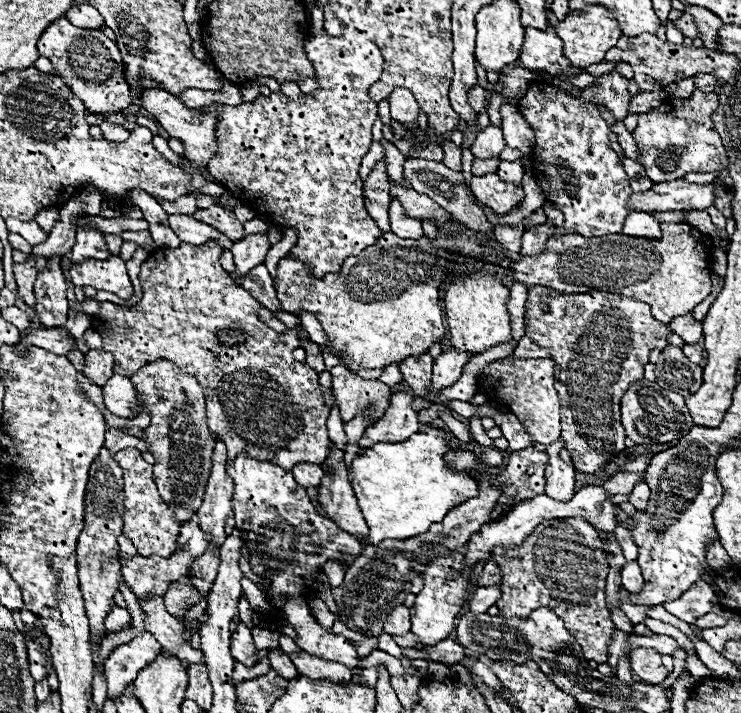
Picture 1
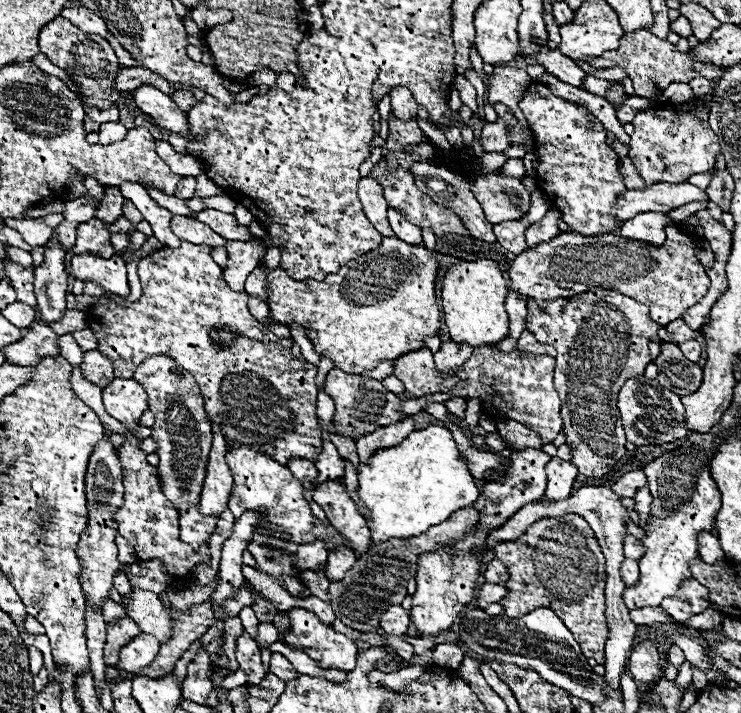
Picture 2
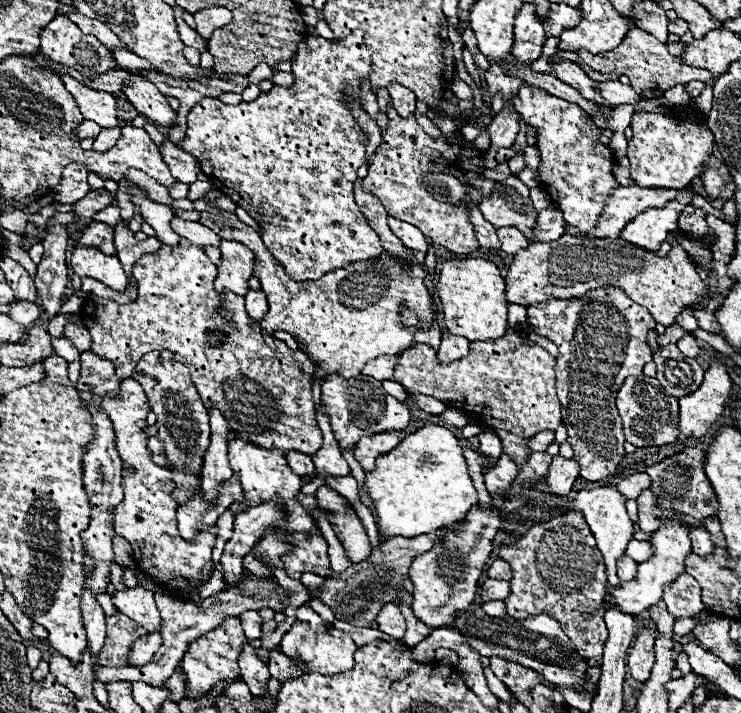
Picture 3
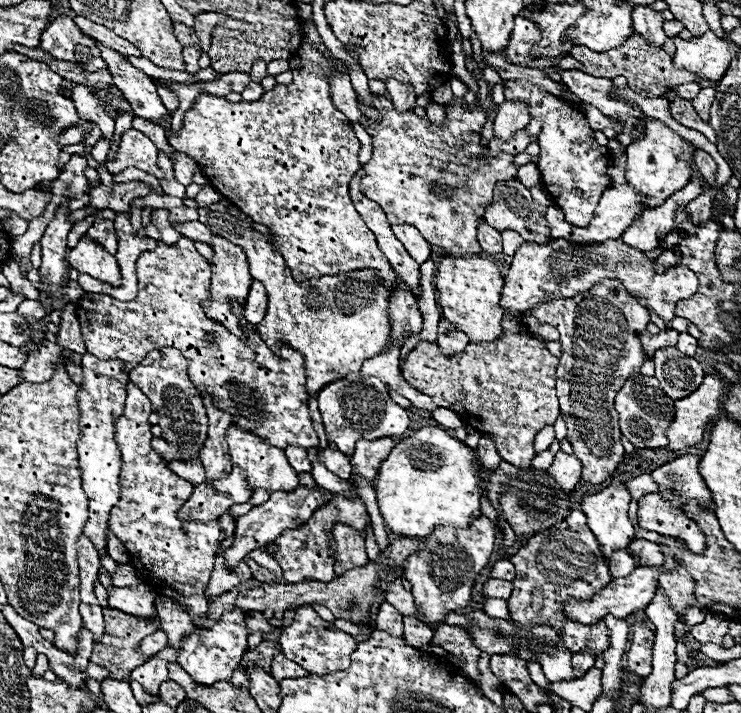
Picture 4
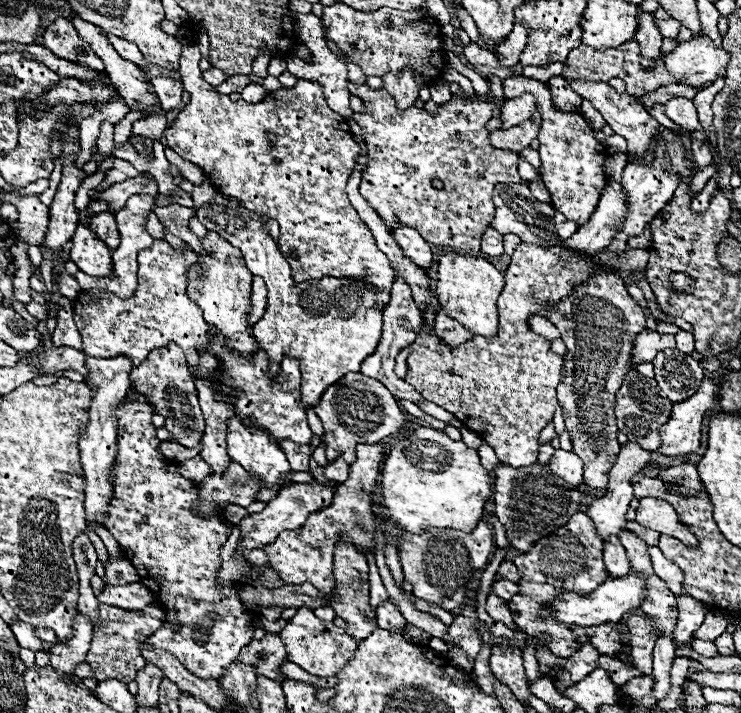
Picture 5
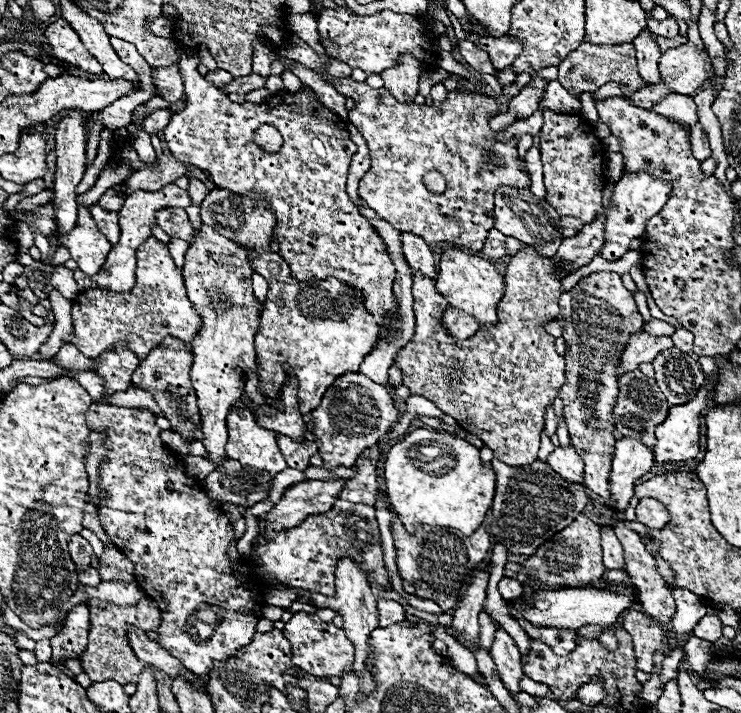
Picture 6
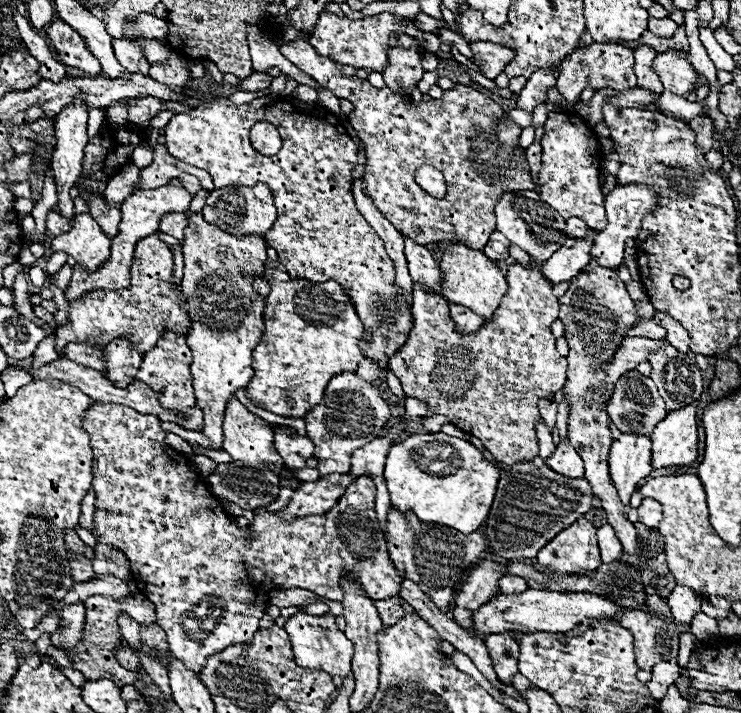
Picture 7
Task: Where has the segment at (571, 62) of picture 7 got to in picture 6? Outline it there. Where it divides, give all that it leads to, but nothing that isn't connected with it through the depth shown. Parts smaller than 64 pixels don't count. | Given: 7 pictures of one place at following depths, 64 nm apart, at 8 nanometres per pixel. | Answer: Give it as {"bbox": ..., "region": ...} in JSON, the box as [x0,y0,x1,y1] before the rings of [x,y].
{"bbox":[558,44,648,96],"region":[[[580,44],[570,56],[566,56],[558,64],[558,82],[572,94],[582,94],[582,92],[596,92],[602,84],[616,82],[624,96],[630,96],[638,88],[648,86],[636,70],[636,52],[632,44],[616,44],[616,46],[600,46],[600,44]]]}

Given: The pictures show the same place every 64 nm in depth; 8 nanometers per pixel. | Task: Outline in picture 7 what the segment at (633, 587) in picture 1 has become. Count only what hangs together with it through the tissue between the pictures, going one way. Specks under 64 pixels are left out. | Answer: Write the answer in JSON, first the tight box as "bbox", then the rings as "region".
{"bbox":[598,524,622,564],"region":[[[604,524],[598,528],[598,546],[600,546],[602,562],[606,562],[606,564],[612,564],[622,554],[622,544],[616,538],[614,528],[610,524]]]}

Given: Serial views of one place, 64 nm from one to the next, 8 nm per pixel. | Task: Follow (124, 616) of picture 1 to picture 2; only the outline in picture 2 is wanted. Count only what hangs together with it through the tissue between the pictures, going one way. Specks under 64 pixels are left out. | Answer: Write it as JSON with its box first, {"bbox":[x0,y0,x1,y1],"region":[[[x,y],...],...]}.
{"bbox":[102,598,126,622],"region":[[[106,598],[106,600],[102,602],[102,614],[104,614],[104,620],[106,620],[106,622],[110,622],[110,620],[118,620],[118,618],[126,616],[124,608],[122,608],[120,604],[116,604],[114,600],[110,600],[110,598]]]}

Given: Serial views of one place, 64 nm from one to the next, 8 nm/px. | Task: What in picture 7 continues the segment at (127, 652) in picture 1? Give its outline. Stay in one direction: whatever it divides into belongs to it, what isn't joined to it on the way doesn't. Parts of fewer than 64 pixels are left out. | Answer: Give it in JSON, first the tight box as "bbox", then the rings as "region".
{"bbox":[84,404,404,672],"region":[[[96,404],[86,412],[84,430],[90,436],[94,452],[92,488],[96,492],[96,510],[94,528],[90,532],[100,544],[108,544],[126,554],[134,580],[138,582],[136,588],[156,606],[156,622],[168,636],[170,654],[194,672],[202,670],[206,656],[230,644],[252,640],[270,604],[272,590],[304,588],[328,600],[342,600],[342,578],[354,576],[372,600],[386,600],[400,592],[404,578],[388,556],[384,532],[374,512],[376,486],[368,476],[358,476],[338,504],[324,514],[302,516],[288,522],[278,512],[260,508],[254,510],[250,526],[238,528],[210,494],[206,480],[192,470],[190,460],[164,442],[168,432],[160,426],[158,416],[138,414],[122,404]]]}

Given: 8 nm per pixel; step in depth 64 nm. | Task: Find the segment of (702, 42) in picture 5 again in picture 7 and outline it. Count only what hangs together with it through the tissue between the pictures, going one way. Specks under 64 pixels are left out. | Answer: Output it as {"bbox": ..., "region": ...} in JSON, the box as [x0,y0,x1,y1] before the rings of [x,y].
{"bbox":[652,52,700,96],"region":[[[680,52],[658,54],[652,62],[652,70],[660,76],[664,88],[678,96],[692,92],[700,80],[700,74],[688,62],[688,54],[680,56]]]}

